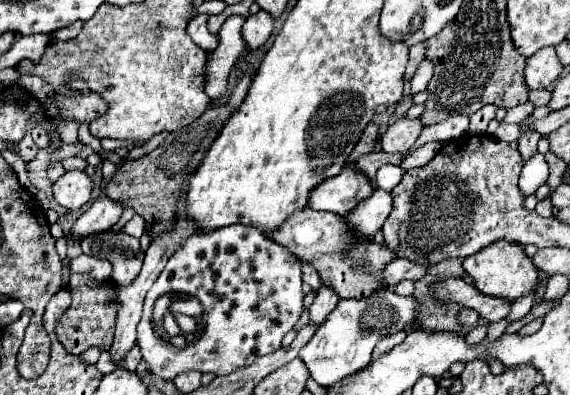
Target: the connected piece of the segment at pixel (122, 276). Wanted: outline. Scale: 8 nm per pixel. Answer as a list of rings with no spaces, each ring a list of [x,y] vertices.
[[[105,231],[81,239],[81,251],[91,257],[107,259],[113,265],[111,279],[117,285],[129,285],[143,265],[143,249],[139,239],[125,231]]]

